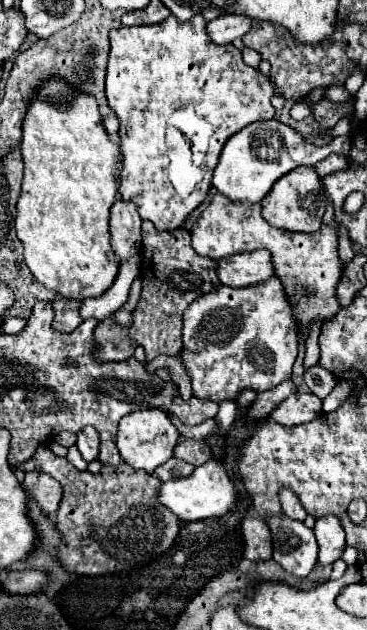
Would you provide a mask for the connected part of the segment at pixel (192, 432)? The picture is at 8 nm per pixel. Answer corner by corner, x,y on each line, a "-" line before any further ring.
172,412
168,414
168,418
174,422
174,426
178,428
180,436
184,438
192,438
192,440
204,440
212,430
216,430
216,422
214,420
206,420
204,424
198,424
198,426
184,426

